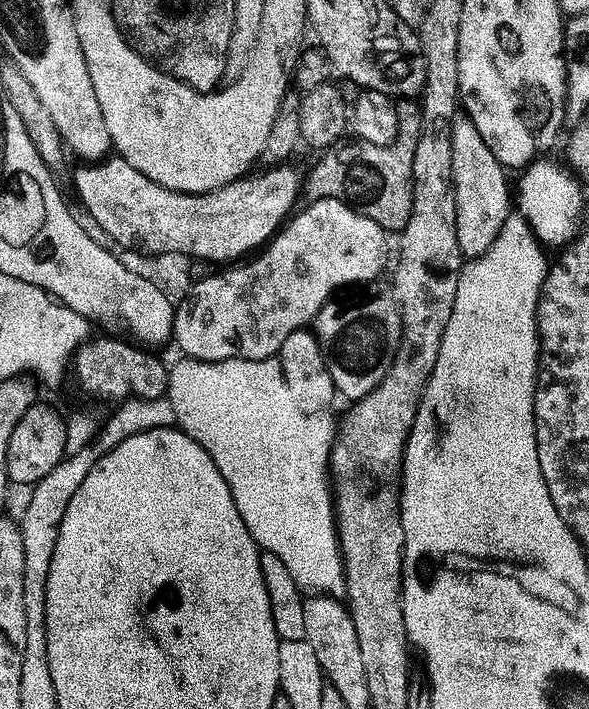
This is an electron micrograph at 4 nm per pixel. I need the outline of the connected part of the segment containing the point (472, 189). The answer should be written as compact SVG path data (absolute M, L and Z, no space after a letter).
M460 118L455 121L452 128L452 145L454 146L452 185L456 191L456 233L460 256L474 261L479 256L485 256L490 246L498 242L502 226L506 226L508 217L513 215L512 192L508 189L509 173L496 156L496 149L489 141L484 140L476 128L475 120L471 118Z

